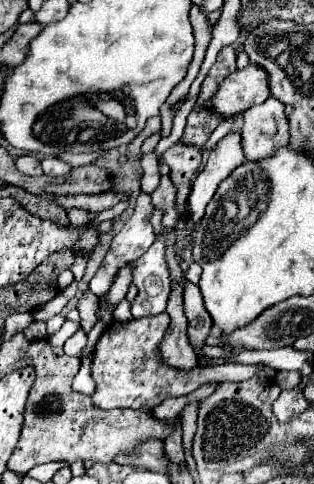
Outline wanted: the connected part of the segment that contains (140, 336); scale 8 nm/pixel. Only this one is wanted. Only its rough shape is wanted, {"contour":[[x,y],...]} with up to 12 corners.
{"contour":[[169,314],[111,324],[95,346],[97,408],[155,408],[255,366],[179,370],[159,352]]}

